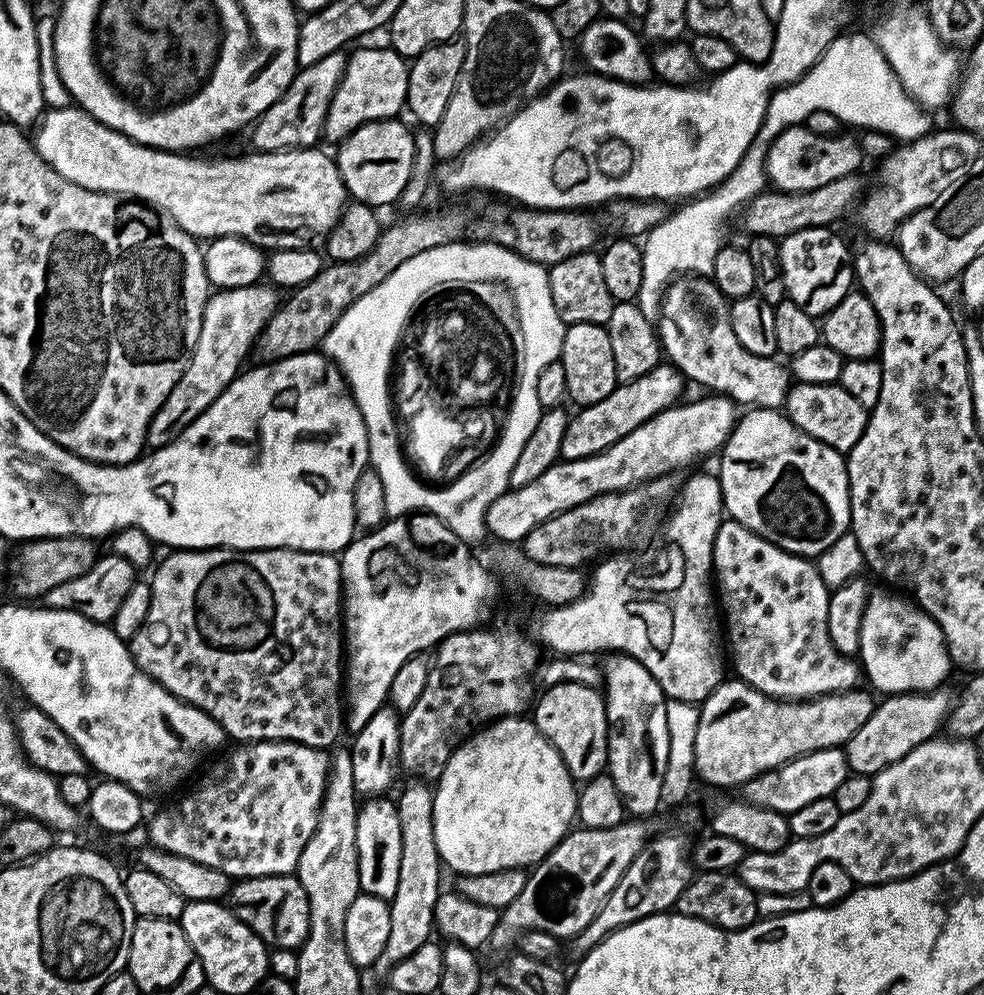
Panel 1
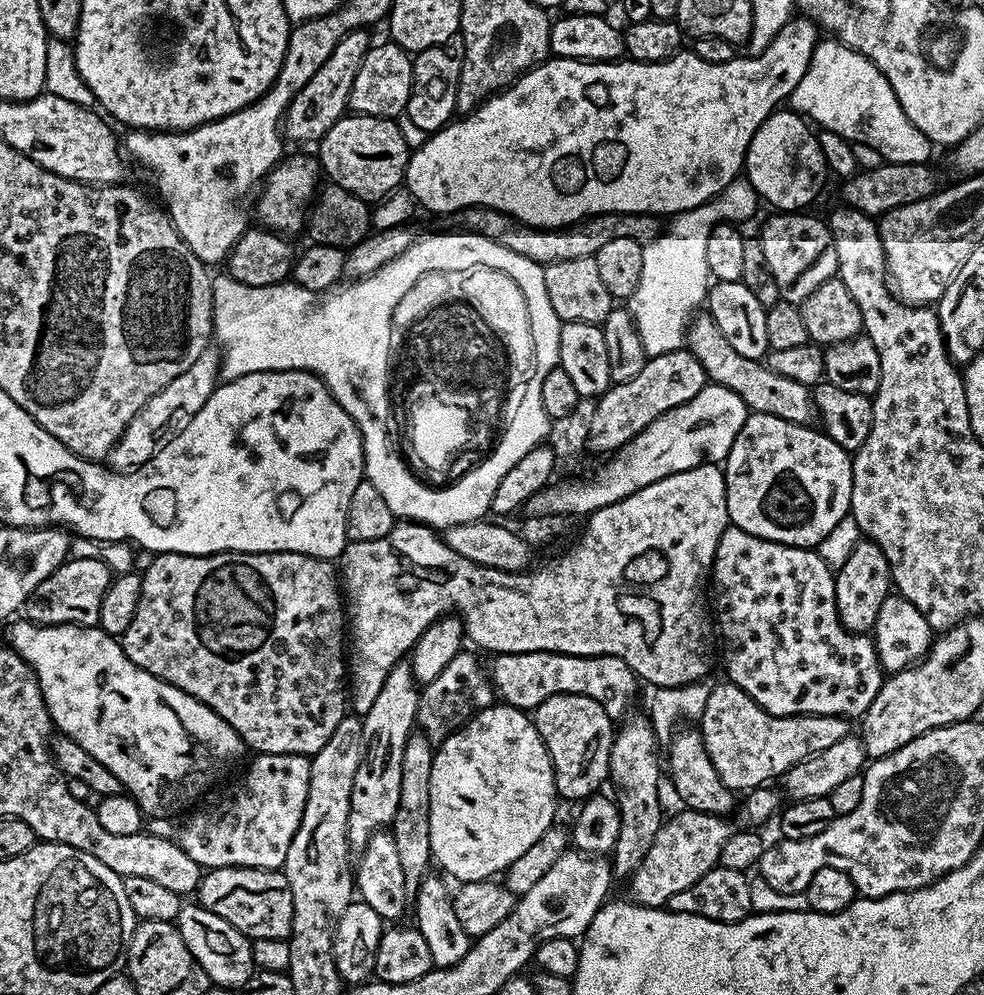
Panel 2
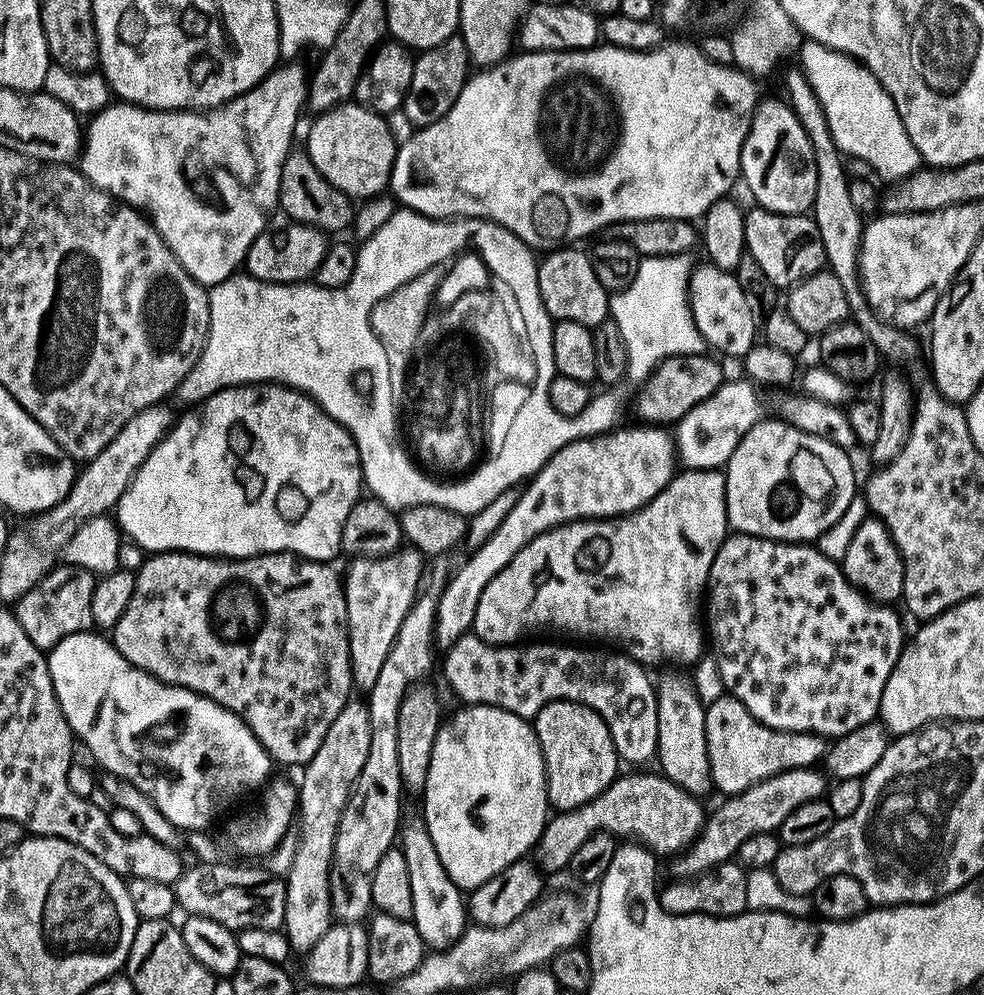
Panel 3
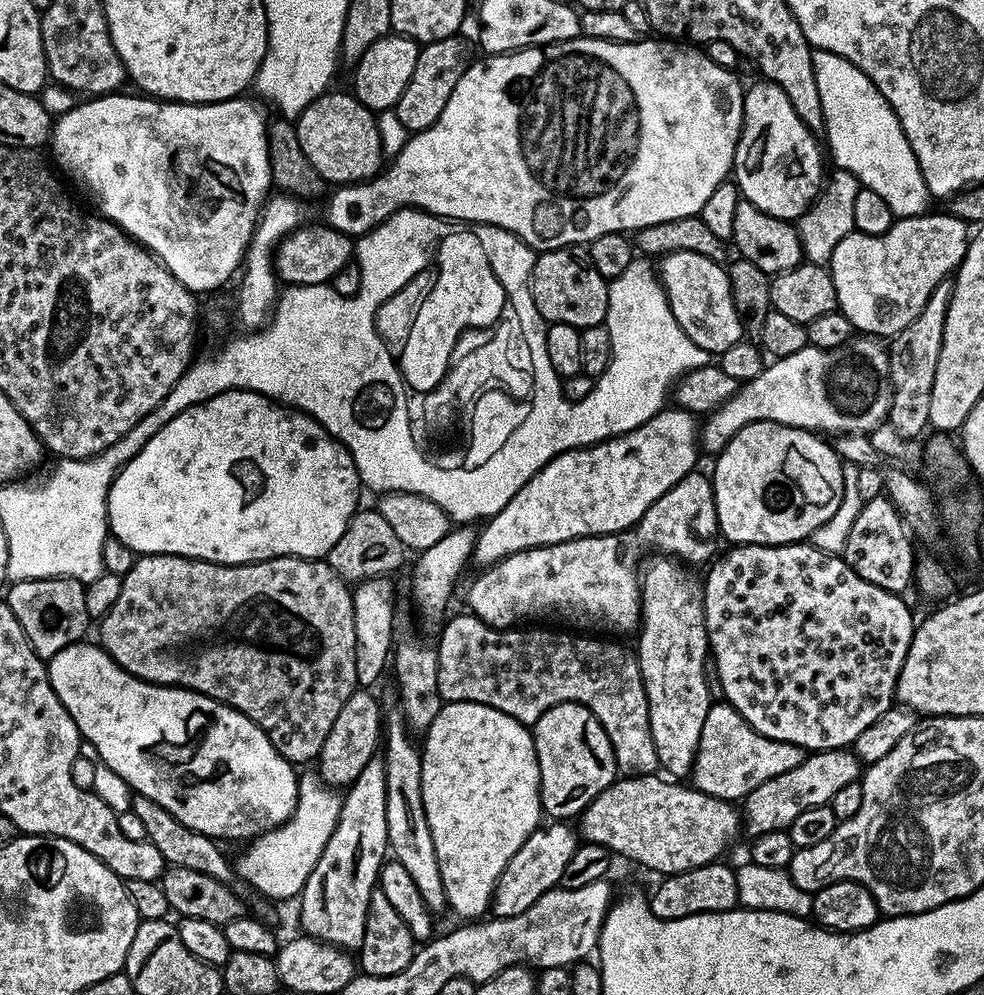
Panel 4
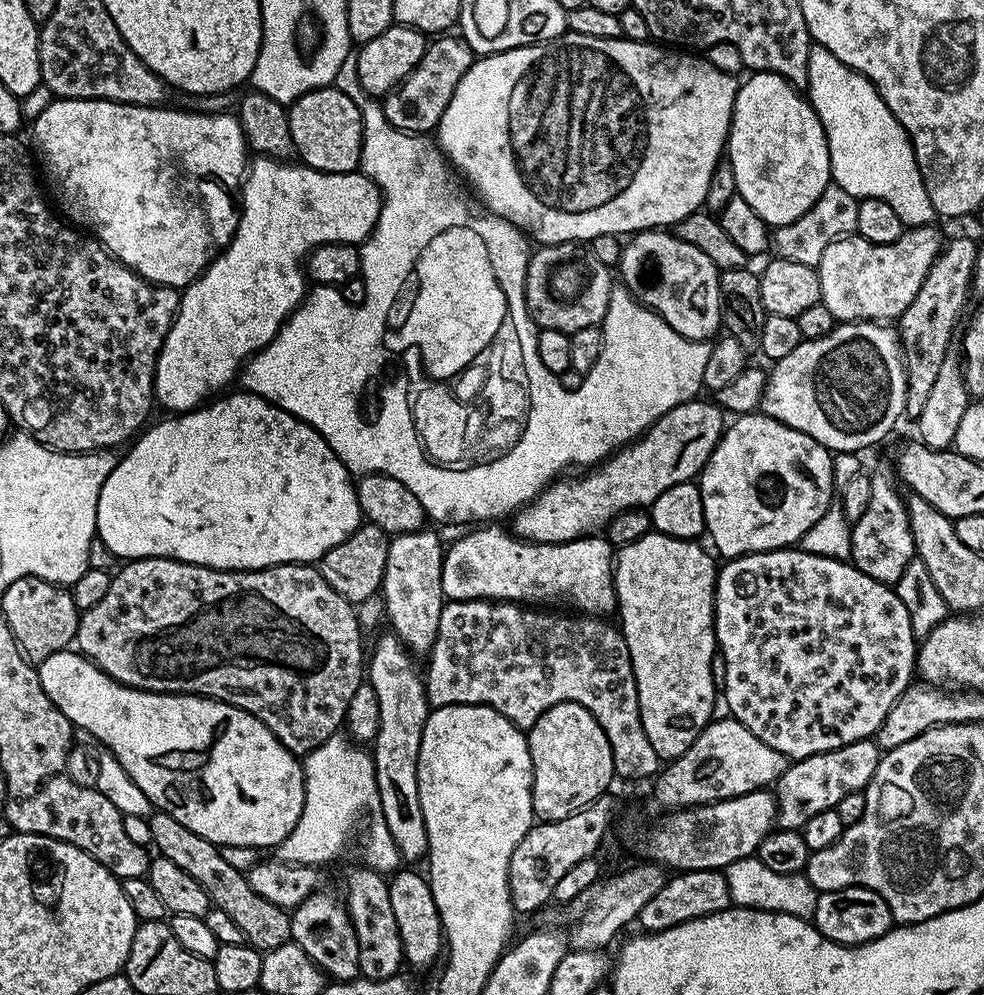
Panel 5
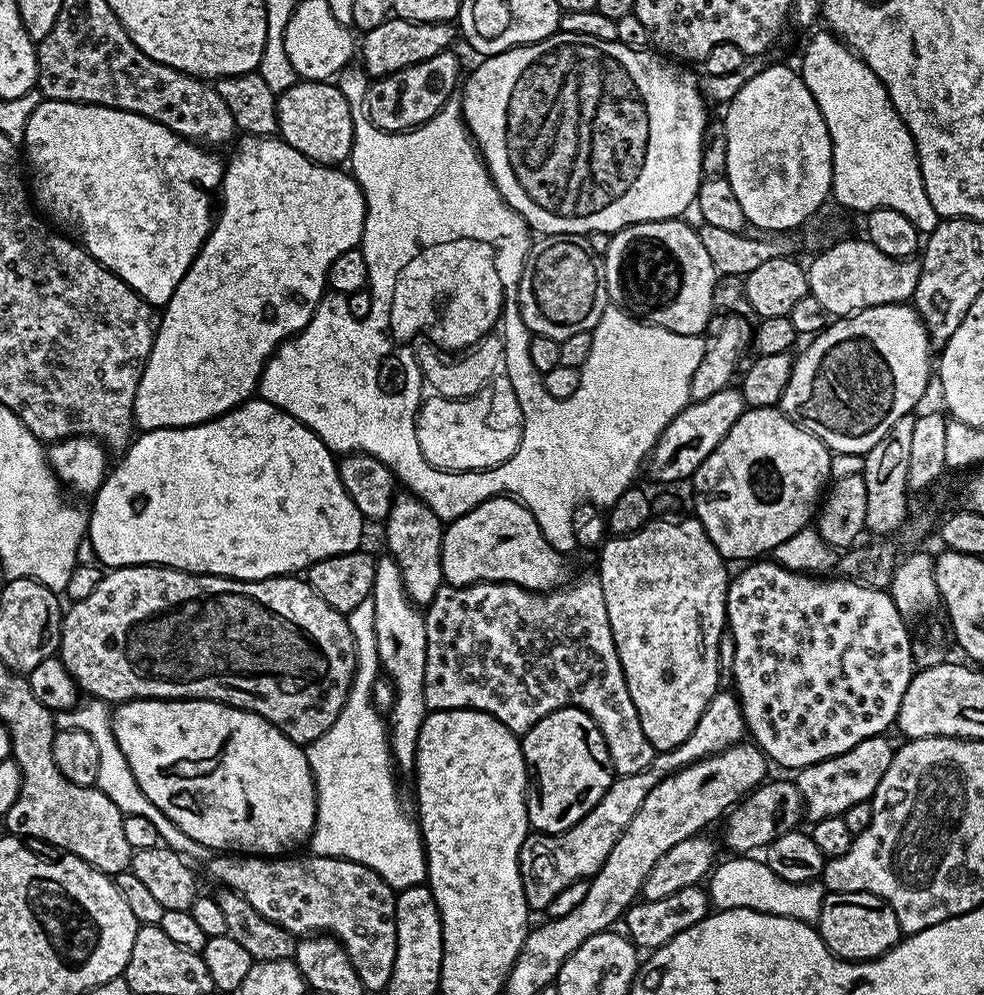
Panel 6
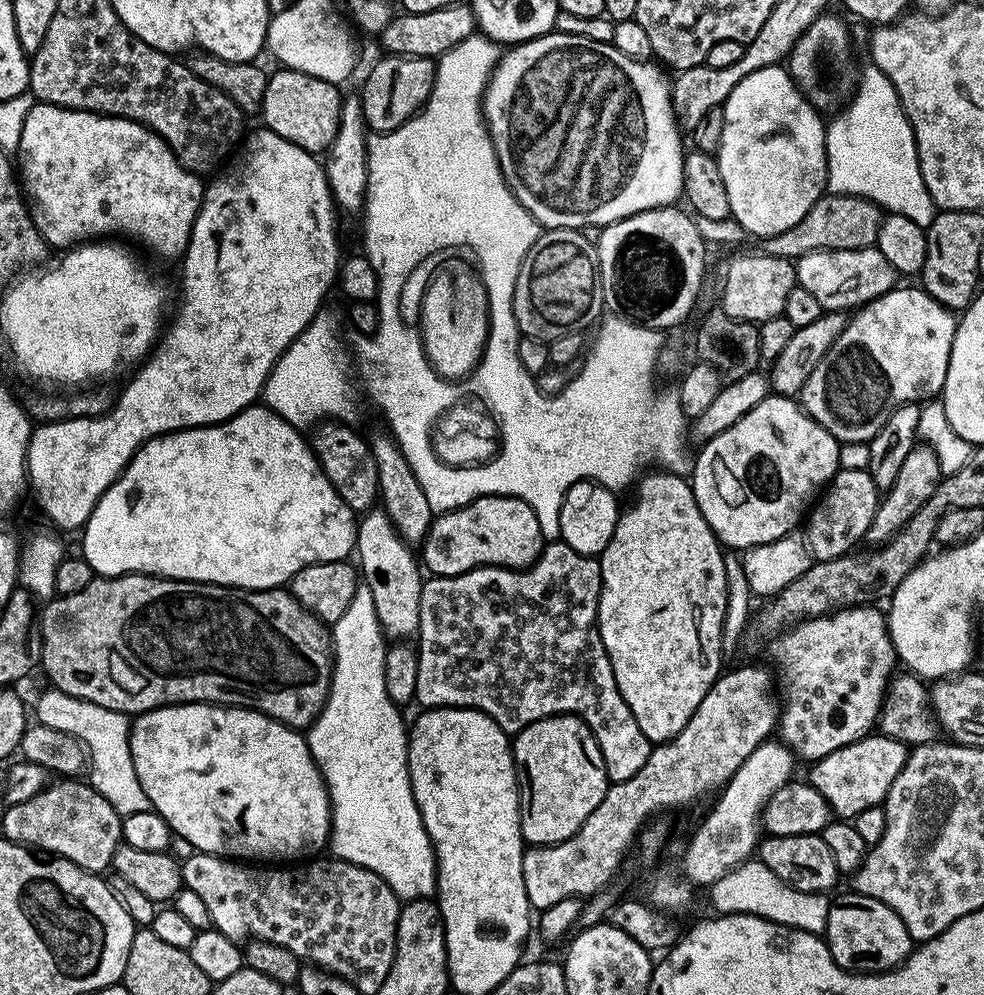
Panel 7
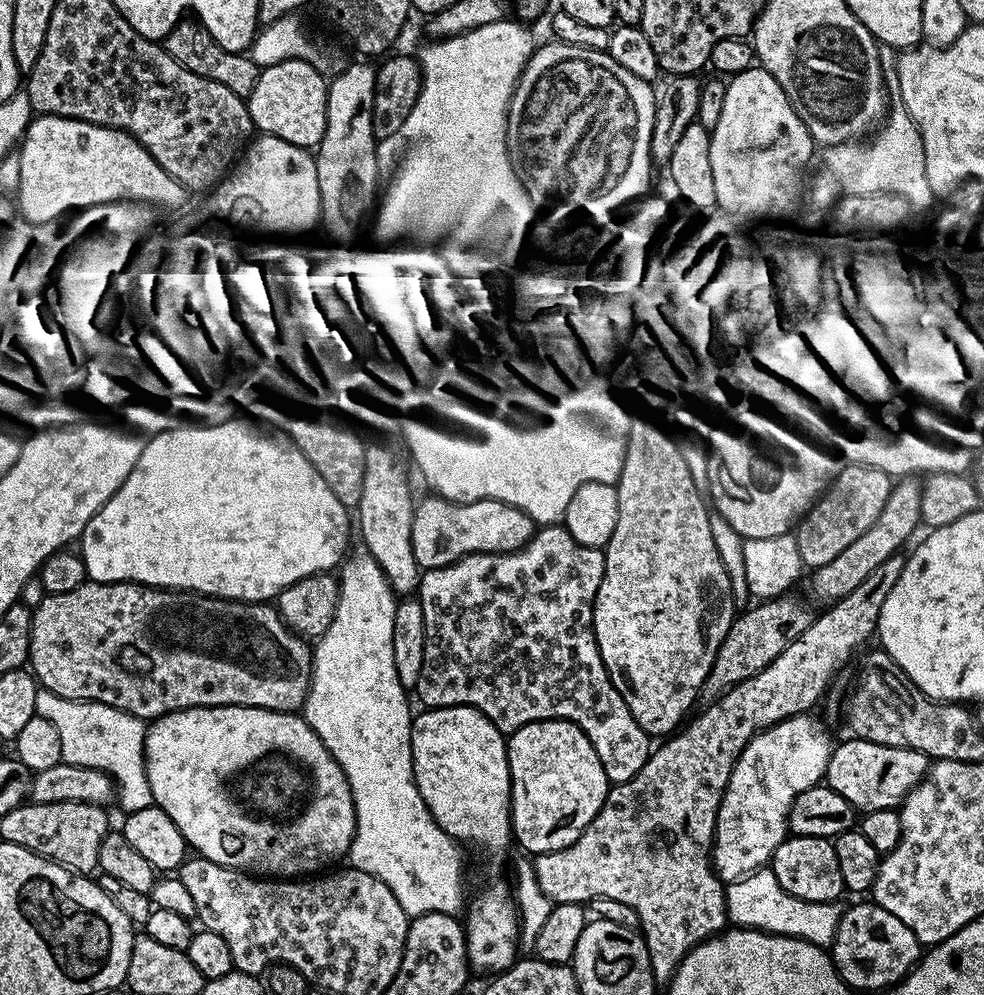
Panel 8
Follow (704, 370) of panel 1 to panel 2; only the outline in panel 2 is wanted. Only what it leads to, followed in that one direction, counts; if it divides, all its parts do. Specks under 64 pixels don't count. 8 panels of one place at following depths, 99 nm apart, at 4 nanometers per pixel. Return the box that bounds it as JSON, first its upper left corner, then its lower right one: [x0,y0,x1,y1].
[686,314,817,426]

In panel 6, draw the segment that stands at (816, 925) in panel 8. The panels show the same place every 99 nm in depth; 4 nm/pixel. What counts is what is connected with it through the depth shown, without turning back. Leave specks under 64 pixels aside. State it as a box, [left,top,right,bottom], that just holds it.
[706,854,826,925]

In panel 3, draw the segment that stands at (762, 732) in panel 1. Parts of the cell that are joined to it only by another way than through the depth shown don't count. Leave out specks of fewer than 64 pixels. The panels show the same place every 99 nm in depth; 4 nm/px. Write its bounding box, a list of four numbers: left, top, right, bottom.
[704,696,829,794]

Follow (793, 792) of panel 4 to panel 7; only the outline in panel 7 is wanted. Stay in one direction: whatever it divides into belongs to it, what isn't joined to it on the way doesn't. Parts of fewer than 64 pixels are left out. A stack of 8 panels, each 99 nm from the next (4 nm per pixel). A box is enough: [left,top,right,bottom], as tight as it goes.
[806,734,909,818]

